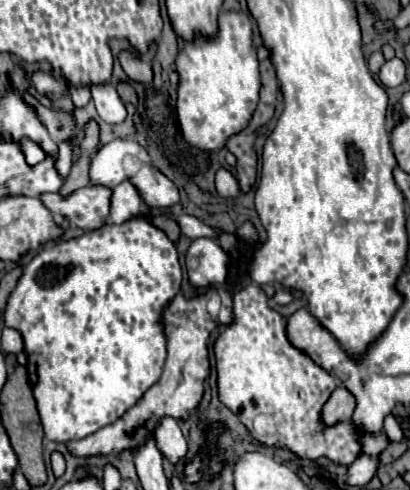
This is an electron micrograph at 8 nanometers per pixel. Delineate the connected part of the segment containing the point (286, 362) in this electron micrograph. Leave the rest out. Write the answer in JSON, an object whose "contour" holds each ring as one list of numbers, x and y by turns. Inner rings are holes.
{"contour":[[248,283,234,293,234,323,218,337,214,353,218,397,240,417,256,441,286,449,298,459,326,457,336,465,350,465,362,455,360,427,352,421,328,427,322,419,322,407,336,389,334,375,288,341,284,317,268,307,268,297,258,285]]}

